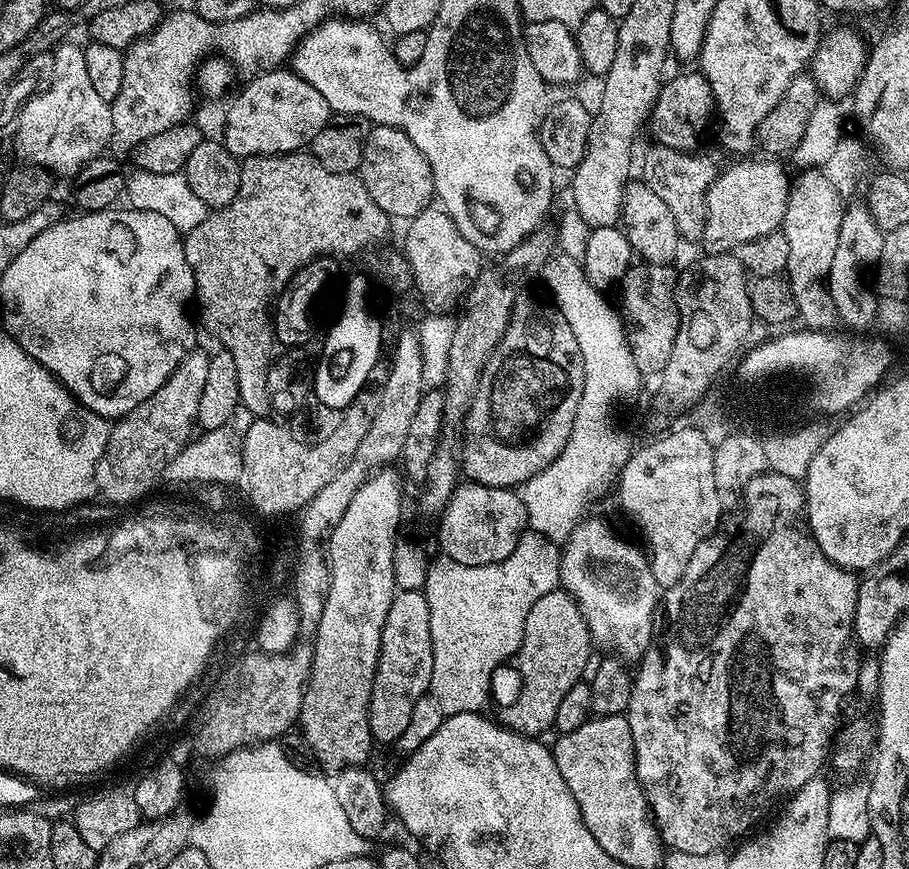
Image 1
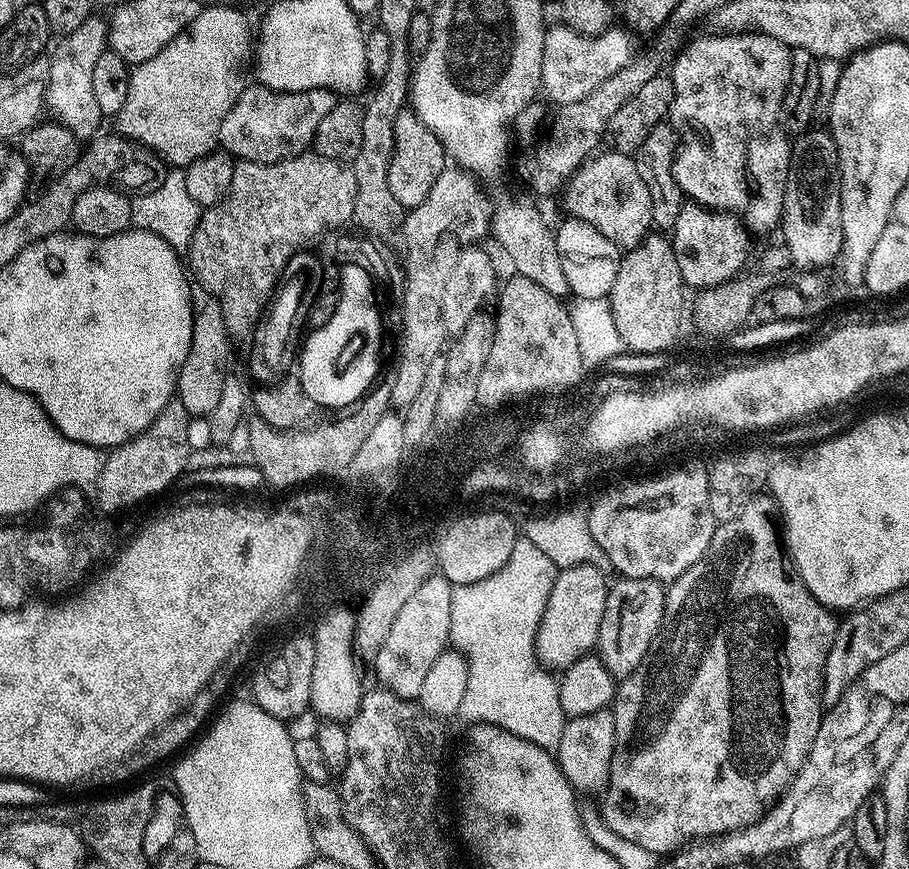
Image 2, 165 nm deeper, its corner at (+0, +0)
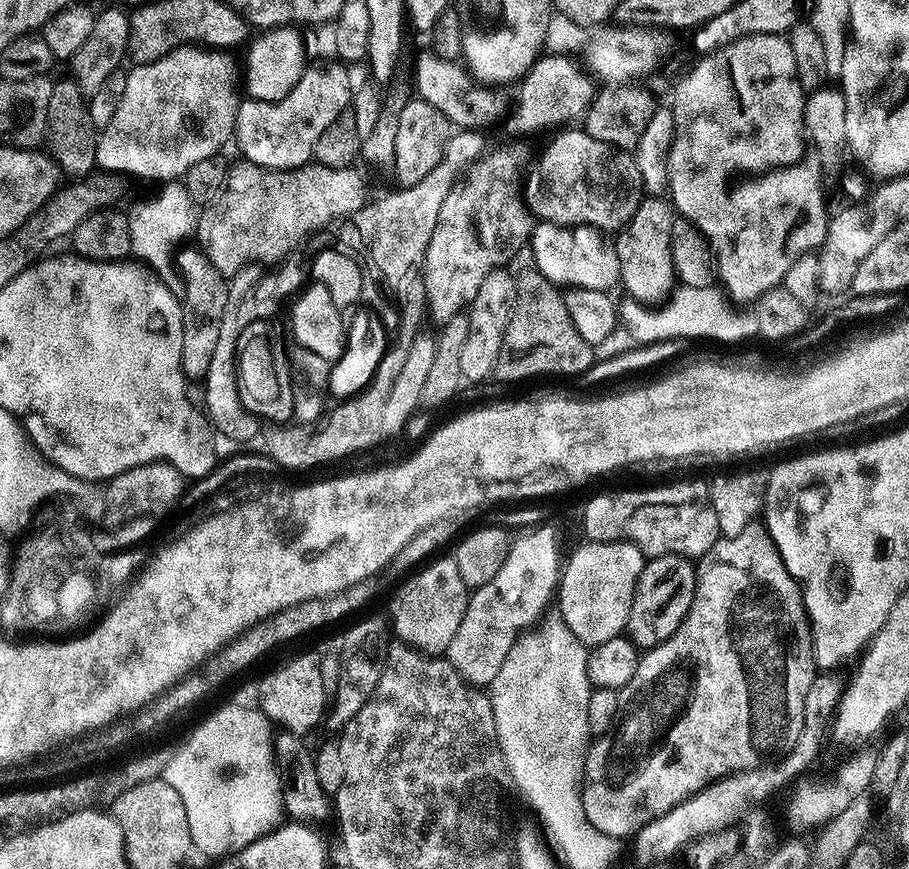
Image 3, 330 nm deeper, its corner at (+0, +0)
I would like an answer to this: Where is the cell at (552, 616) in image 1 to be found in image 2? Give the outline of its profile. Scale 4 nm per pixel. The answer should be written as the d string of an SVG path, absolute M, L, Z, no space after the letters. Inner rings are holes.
M595 563L579 564L573 568L559 569L556 573L556 581L550 590L536 635L537 653L549 669L569 668L578 658L589 655L596 648L610 587L610 580L596 568L599 567Z

